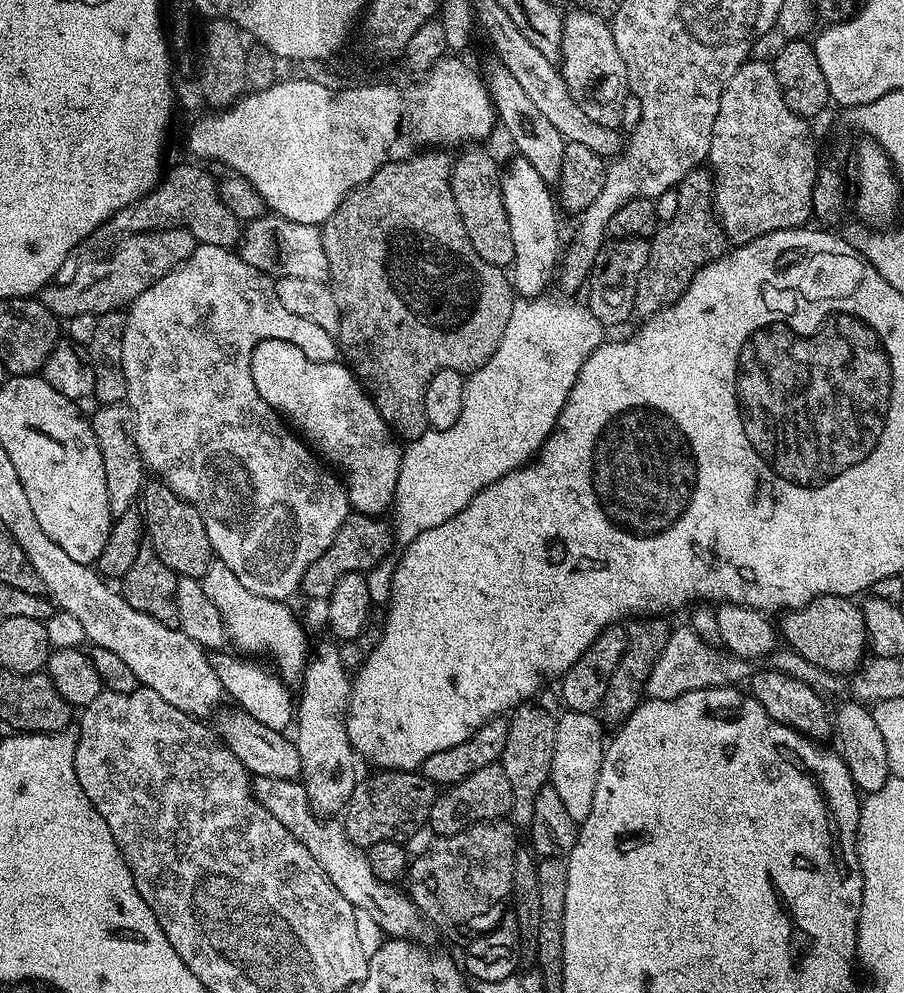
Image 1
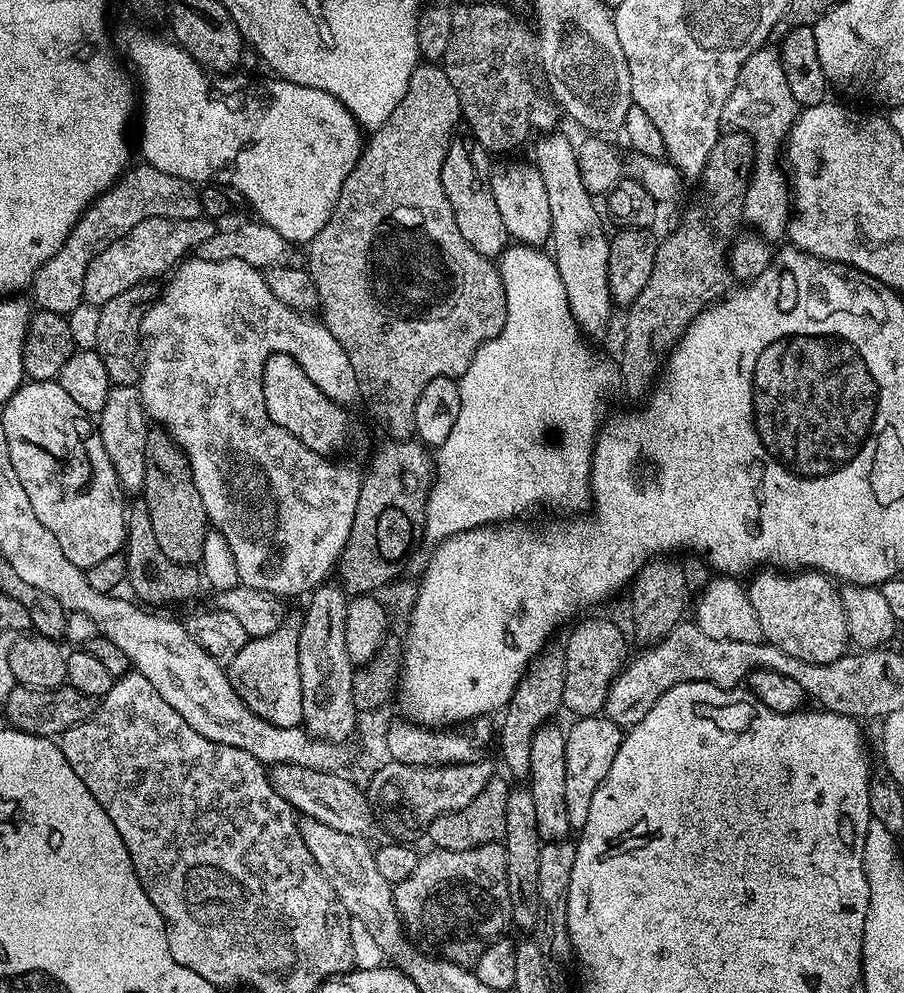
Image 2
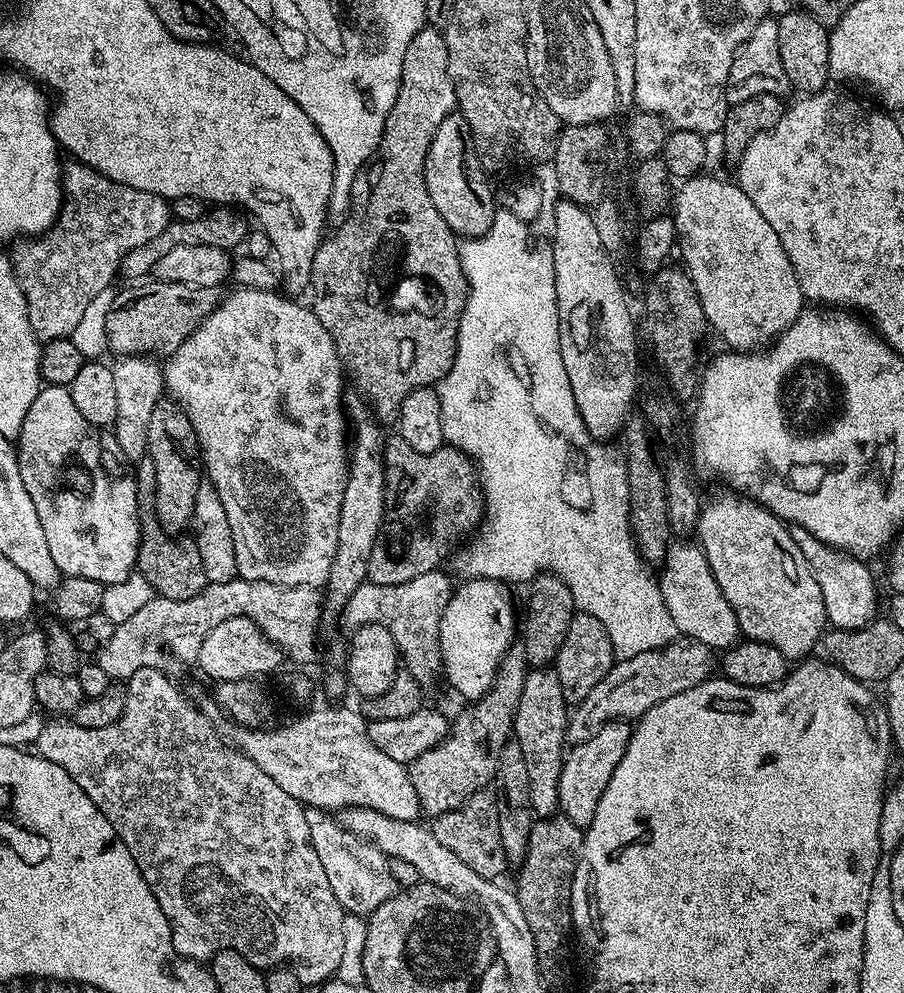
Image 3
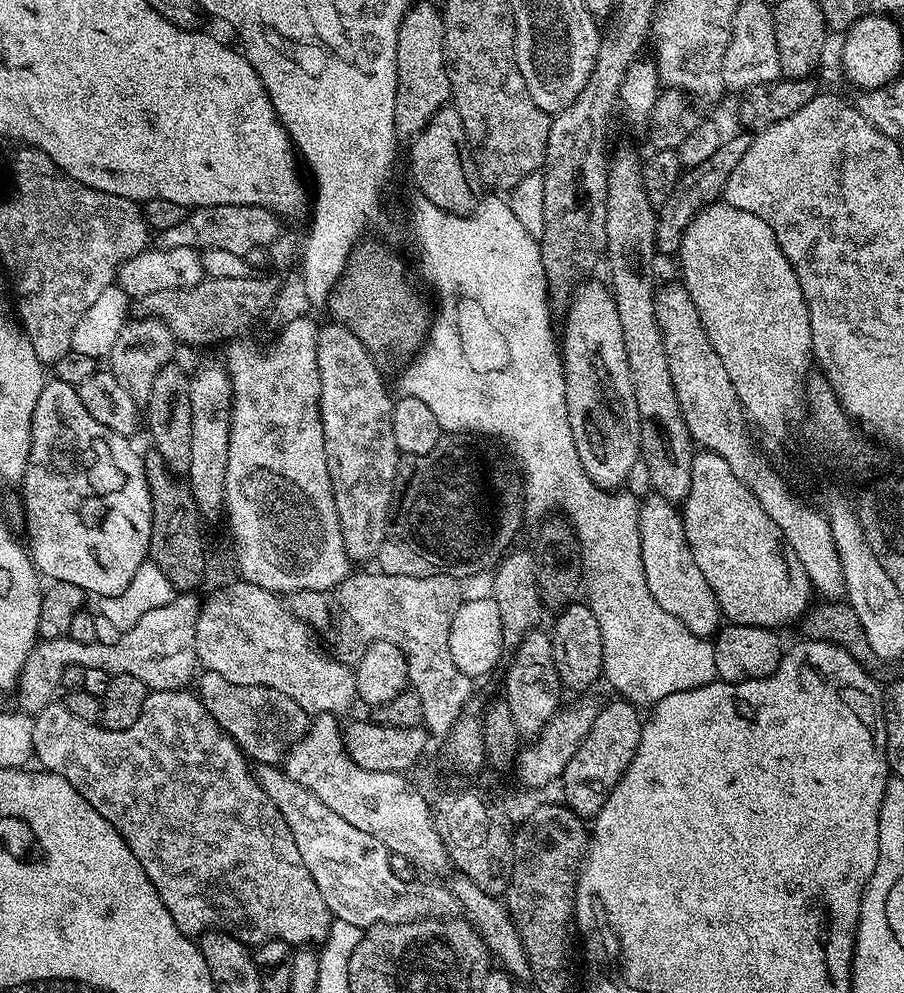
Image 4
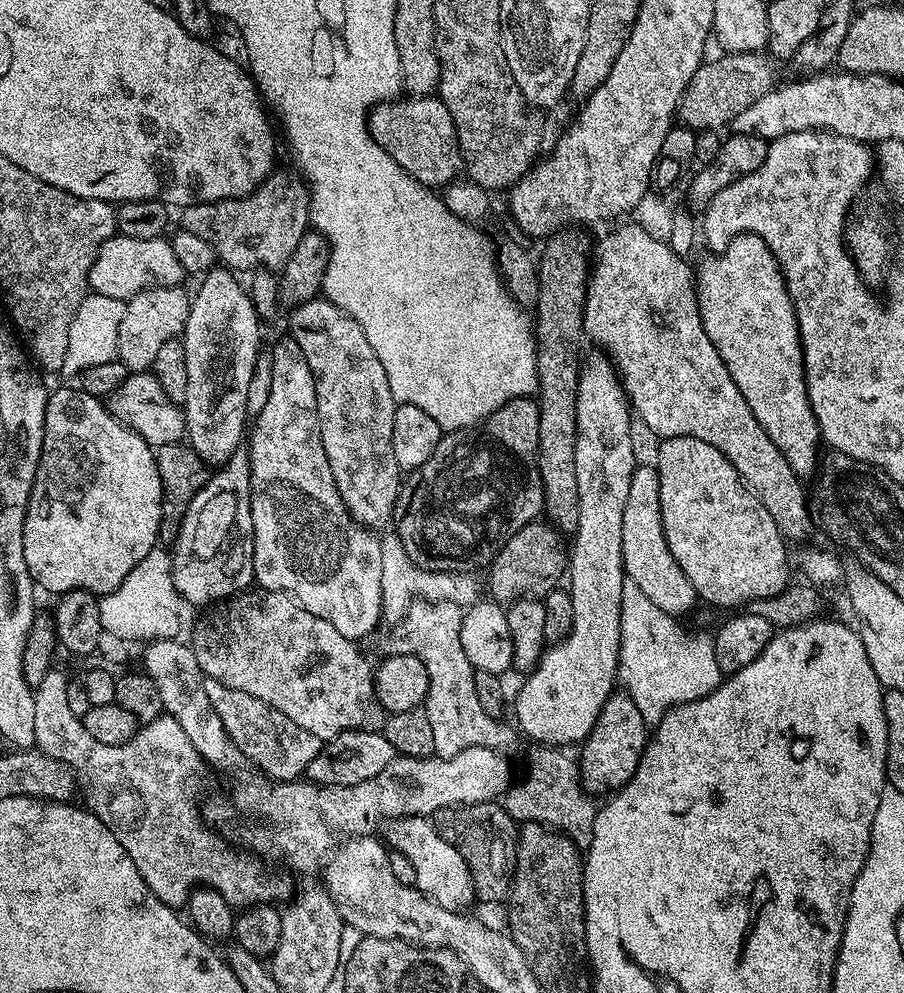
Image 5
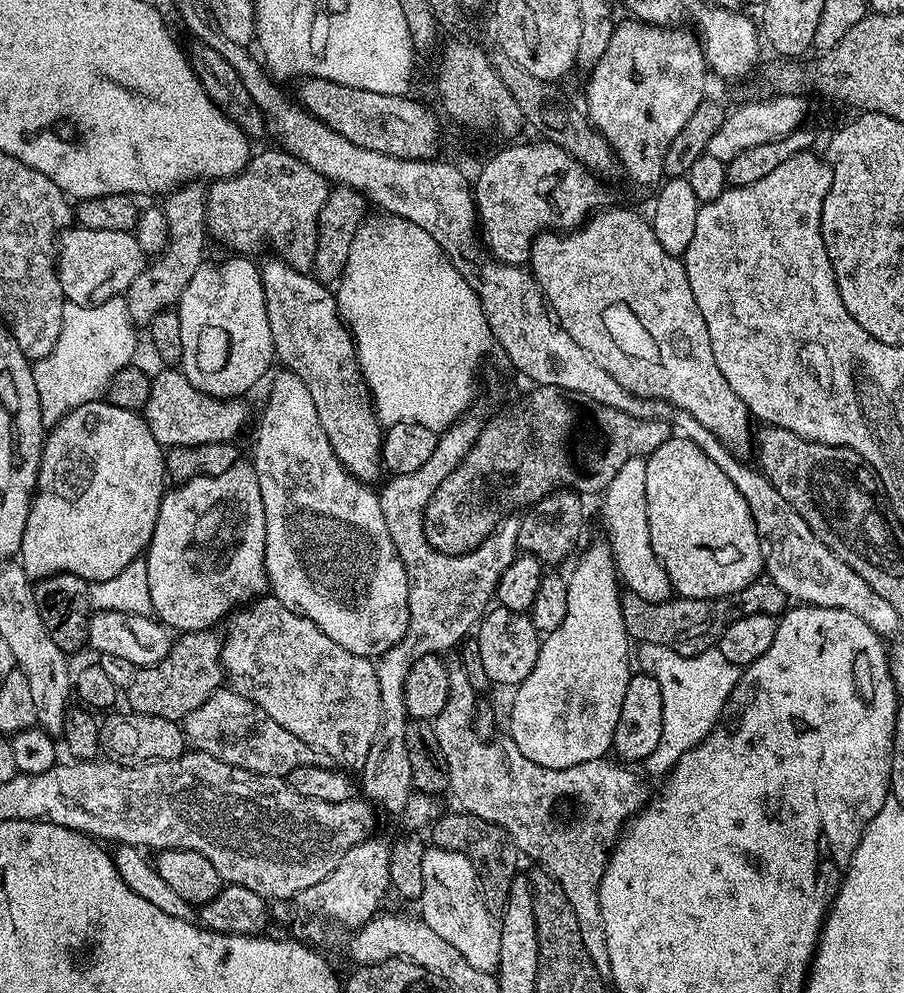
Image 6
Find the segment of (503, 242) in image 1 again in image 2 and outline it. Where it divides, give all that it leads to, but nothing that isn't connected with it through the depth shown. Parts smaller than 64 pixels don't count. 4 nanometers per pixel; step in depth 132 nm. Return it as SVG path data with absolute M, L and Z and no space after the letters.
M471 134L460 135L453 135L442 162L442 190L446 190L446 198L450 198L450 210L454 210L454 222L458 222L458 234L462 234L478 254L496 258L509 247L510 237L506 222L502 222L502 214L498 211L498 202L494 202L493 165L488 164L489 153Z

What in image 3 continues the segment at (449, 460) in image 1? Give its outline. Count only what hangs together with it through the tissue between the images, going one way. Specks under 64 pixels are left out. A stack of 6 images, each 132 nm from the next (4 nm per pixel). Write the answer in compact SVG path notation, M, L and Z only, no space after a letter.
M500 210L497 211L494 222L486 234L465 239L459 245L460 265L464 271L464 279L468 281L468 299L464 302L460 325L456 327L456 357L450 370L440 381L438 391L445 441L451 447L462 449L475 464L476 471L480 474L486 519L479 525L478 531L471 537L473 540L468 545L465 543L459 550L451 553L450 572L453 577L460 576L461 581L498 580L509 586L515 584L524 586L541 572L552 572L555 576L560 576L562 582L566 582L566 586L570 586L570 594L574 598L577 609L598 618L598 622L606 626L606 634L610 634L613 657L617 661L630 659L636 654L666 647L677 639L678 633L674 626L674 618L670 618L670 610L666 610L666 602L660 593L657 577L644 557L640 555L636 548L636 539L632 537L632 499L630 482L626 478L626 459L619 447L608 448L612 446L595 440L586 430L578 414L578 406L574 402L574 390L570 390L570 378L566 378L566 366L562 366L552 250L547 243L535 244L532 241L532 232L528 228L531 227L525 221L514 218L514 214Z

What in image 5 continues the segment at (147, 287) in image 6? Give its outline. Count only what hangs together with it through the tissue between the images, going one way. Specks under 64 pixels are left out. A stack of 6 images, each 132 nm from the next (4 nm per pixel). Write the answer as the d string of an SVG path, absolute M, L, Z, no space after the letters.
M183 287L175 288L143 288L138 294L134 294L124 305L122 322L118 322L118 350L117 357L128 368L129 373L149 371L161 346L166 342L177 339L183 333L188 317L190 303L189 293L184 293Z

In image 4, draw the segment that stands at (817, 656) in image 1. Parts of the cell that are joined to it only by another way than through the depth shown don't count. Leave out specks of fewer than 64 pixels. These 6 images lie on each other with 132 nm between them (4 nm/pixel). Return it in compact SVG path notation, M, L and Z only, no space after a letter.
M707 450L695 453L693 480L688 496L682 500L682 519L694 562L698 562L698 570L702 570L706 582L710 582L710 590L714 590L714 598L725 621L780 630L783 624L792 624L795 620L797 623L808 611L814 600L814 589L806 570L802 570L802 562L798 562L798 554L794 554L782 530L774 526L770 514L762 510L758 498L754 498L738 474L730 470L726 458Z

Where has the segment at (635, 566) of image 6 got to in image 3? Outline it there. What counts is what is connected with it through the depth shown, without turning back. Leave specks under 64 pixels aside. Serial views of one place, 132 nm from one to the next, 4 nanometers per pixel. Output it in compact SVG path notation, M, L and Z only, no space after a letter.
M669 543L668 553L658 572L658 583L662 598L666 602L666 610L670 610L670 618L674 618L674 626L681 637L705 644L713 650L727 650L741 639L742 633L734 610L730 610L730 602L726 602L726 594L722 594L718 582L710 570L710 562L706 562L706 554L699 543Z

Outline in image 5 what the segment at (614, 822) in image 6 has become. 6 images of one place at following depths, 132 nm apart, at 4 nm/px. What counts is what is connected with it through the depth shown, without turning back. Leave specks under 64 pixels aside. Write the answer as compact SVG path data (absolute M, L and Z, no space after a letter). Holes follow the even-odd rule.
M432 600L424 602L428 604L416 604L404 616L400 629L396 632L396 644L401 653L411 654L426 666L428 675L428 693L423 702L426 714L430 718L430 727L434 730L434 753L438 756L453 756L467 748L495 748L508 750L515 742L518 732L511 723L504 724L503 719L492 719L482 710L478 702L475 690L476 669L472 667L470 658L466 658L466 650L462 650L460 631L462 630L462 618L464 612L461 605L452 600ZM544 746L539 749L541 752L532 760L532 769L528 772L524 784L513 783L502 797L502 806L509 812L512 819L517 822L531 822L533 824L545 824L548 828L555 828L558 832L563 832L574 841L577 848L587 849L588 843L592 840L592 823L598 811L593 797L585 792L580 784L580 770L575 759L563 756L563 751L553 750Z

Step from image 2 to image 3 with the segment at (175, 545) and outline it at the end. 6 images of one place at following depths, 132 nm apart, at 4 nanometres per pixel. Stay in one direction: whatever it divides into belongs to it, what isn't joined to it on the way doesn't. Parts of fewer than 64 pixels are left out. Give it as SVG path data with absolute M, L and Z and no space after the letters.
M162 398L150 414L148 450L146 453L154 462L156 491L156 517L167 532L180 534L192 523L194 494L202 482L202 457L200 443L192 429L190 418L184 407L171 398Z

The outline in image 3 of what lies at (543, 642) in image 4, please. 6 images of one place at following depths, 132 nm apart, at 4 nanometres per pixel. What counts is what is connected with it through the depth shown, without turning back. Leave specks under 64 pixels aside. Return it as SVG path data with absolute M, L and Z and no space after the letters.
M536 666L531 669L522 686L522 698L518 698L518 710L512 723L514 741L522 748L526 760L527 775L530 778L530 806L536 818L547 818L560 812L558 798L558 782L562 774L562 766L566 755L566 734L570 713L570 705L564 700L562 682L558 682L558 674L548 666Z

